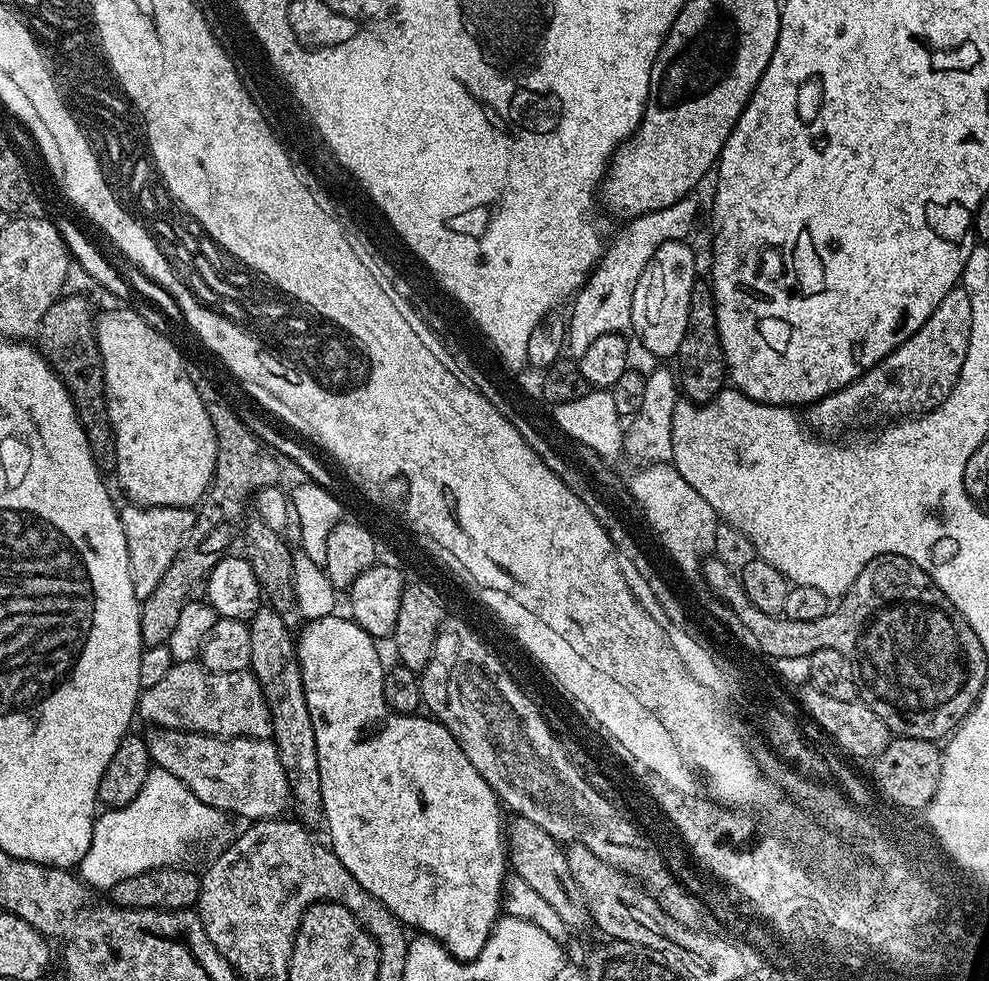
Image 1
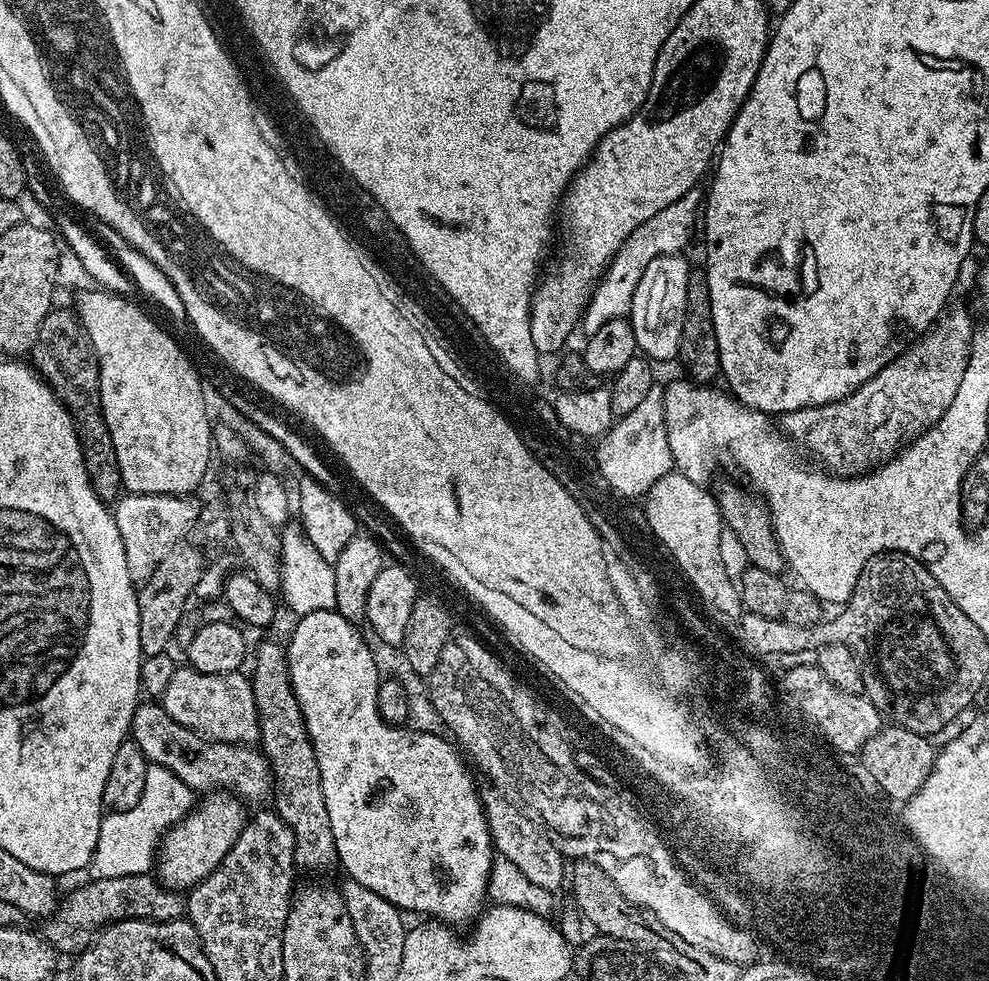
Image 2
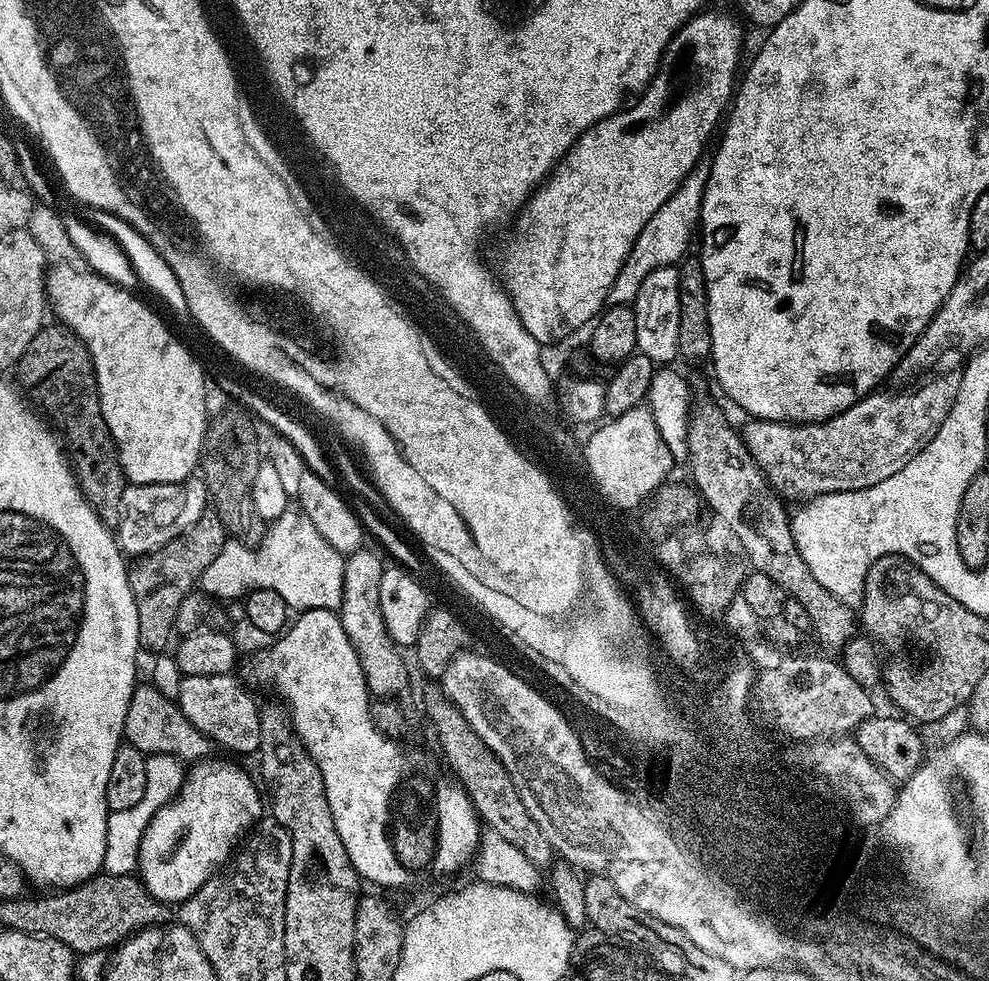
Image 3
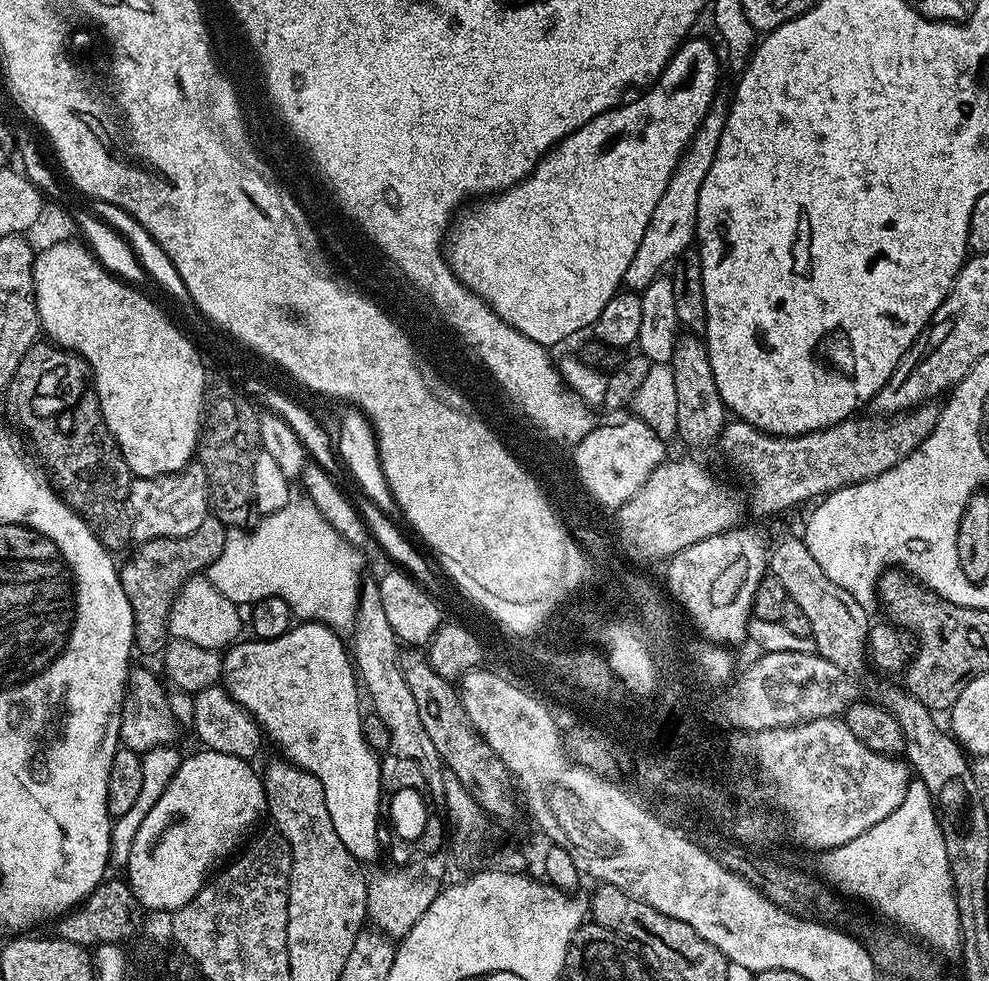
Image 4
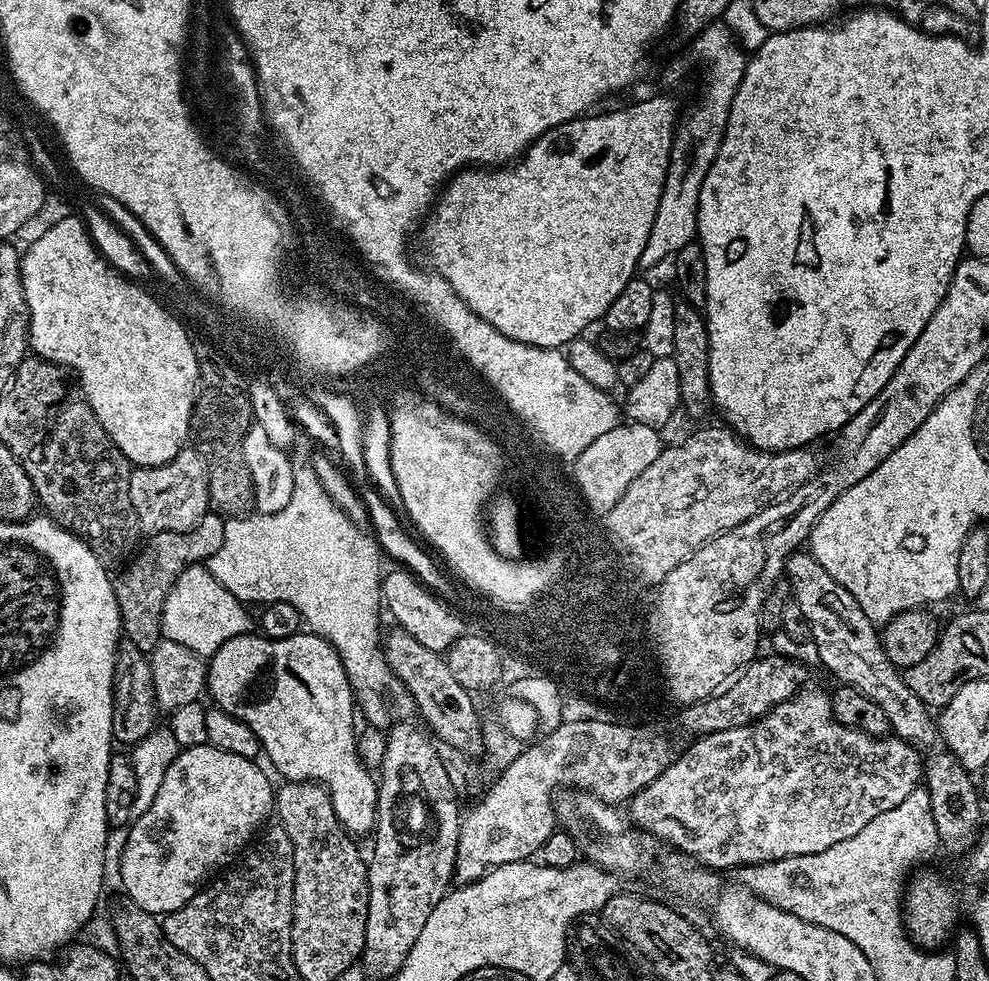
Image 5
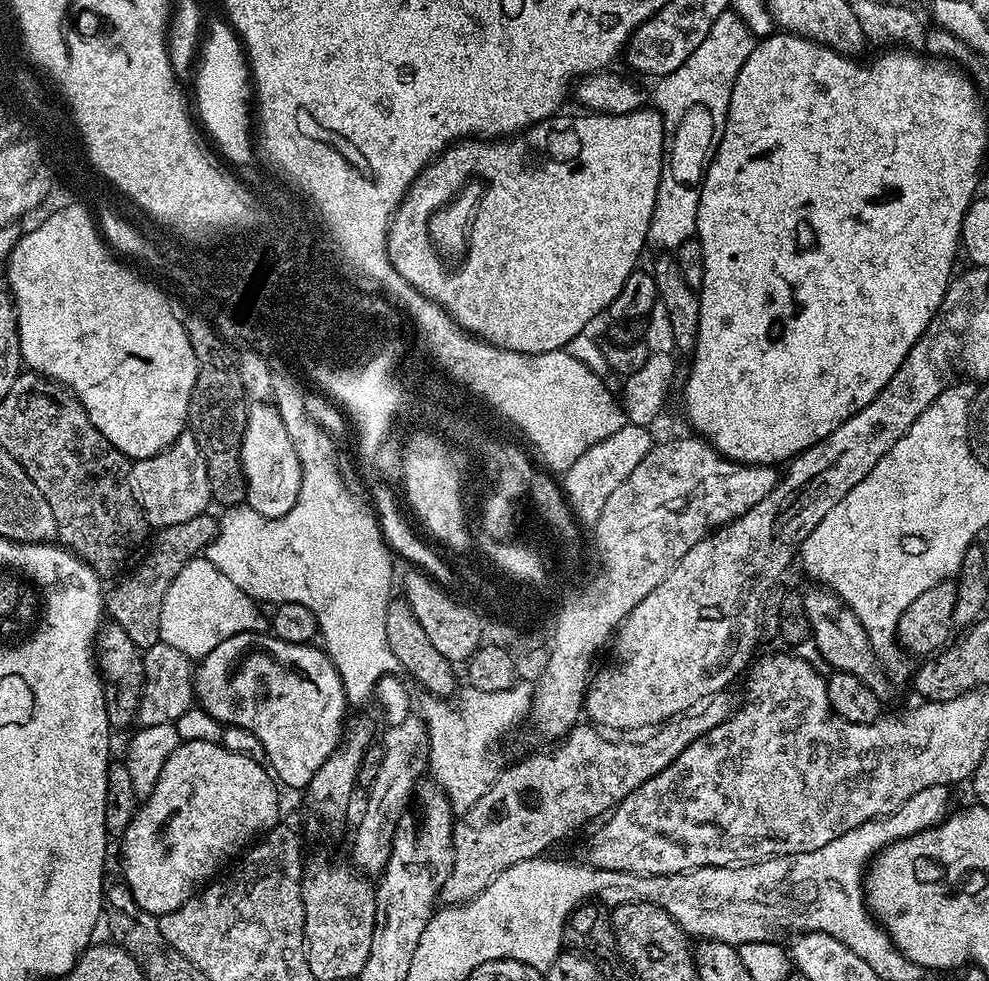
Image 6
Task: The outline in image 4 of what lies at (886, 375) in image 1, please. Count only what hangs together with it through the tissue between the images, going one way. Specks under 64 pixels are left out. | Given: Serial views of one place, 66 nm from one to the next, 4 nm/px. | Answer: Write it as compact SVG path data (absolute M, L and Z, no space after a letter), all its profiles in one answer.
M929 402L918 405L911 412L898 412L887 418L876 418L880 420L849 418L820 432L807 432L801 436L772 436L769 432L760 432L745 420L732 418L724 425L722 440L723 443L728 443L728 452L732 455L733 462L748 468L749 474L756 476L756 504L762 511L772 514L784 512L803 500L815 501L829 492L849 488L851 484L876 479L906 459L932 433L939 417L940 408Z

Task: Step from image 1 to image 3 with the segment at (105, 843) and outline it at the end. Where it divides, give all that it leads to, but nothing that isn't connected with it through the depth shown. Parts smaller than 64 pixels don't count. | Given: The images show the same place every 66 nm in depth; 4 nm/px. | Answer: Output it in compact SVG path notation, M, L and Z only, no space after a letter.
M168 754L146 755L146 790L141 800L130 810L108 813L106 822L106 854L103 871L109 876L130 876L137 871L136 859L146 826L180 792L186 775L185 761L176 760Z

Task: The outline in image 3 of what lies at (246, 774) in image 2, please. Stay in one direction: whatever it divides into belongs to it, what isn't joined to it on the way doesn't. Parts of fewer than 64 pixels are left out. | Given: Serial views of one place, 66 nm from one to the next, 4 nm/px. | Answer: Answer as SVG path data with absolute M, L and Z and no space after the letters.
M151 682L137 683L130 698L130 710L126 710L124 740L145 754L168 754L176 760L200 762L211 757L214 744L196 729L184 716L177 701L166 697Z

